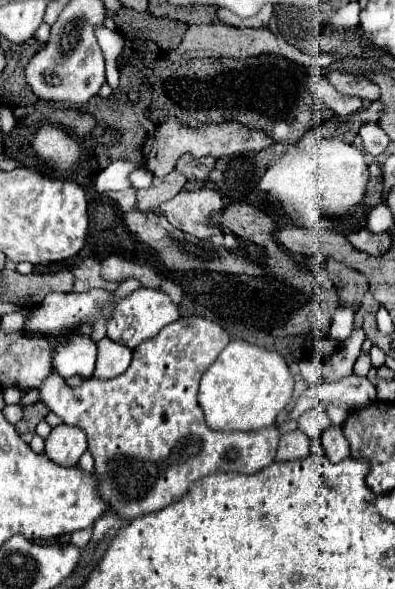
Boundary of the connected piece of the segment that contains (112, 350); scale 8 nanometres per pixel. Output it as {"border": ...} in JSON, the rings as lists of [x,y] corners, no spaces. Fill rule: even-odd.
{"border":[[[103,338],[101,342],[97,342],[97,366],[95,366],[95,374],[97,378],[115,378],[121,376],[129,364],[131,364],[131,350],[125,350],[125,346],[121,346],[119,342],[113,342],[109,338]]]}

